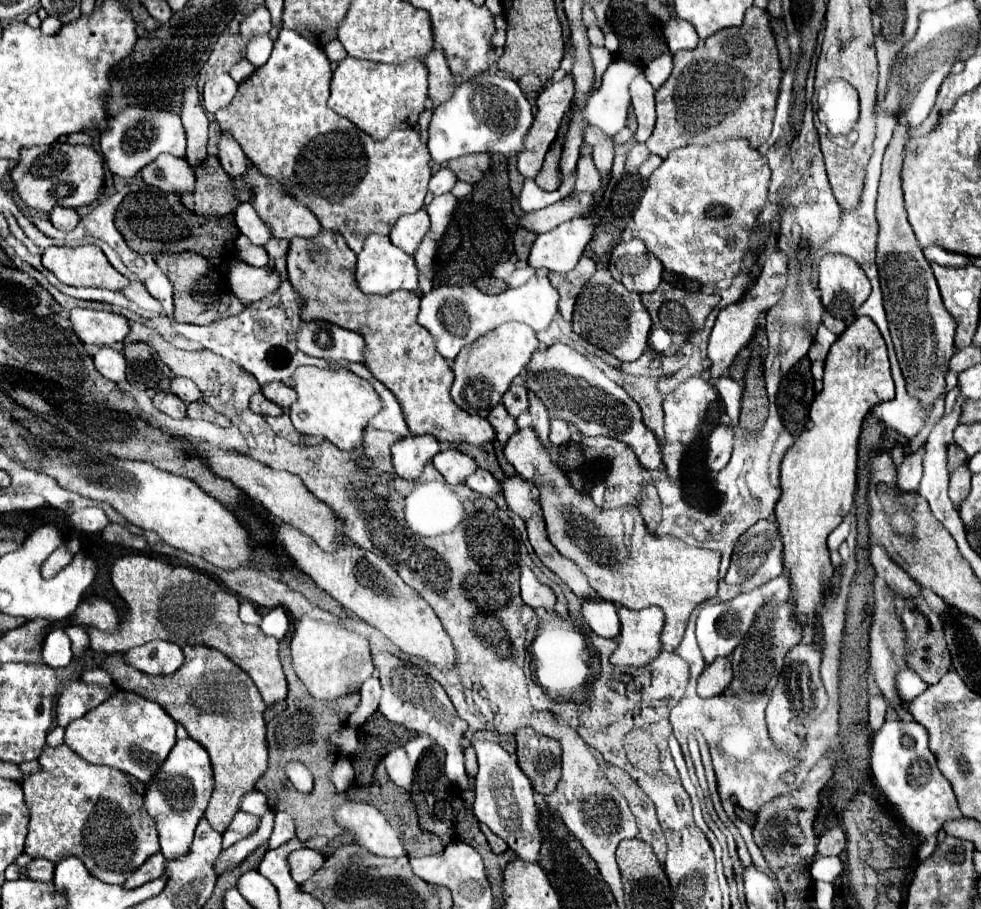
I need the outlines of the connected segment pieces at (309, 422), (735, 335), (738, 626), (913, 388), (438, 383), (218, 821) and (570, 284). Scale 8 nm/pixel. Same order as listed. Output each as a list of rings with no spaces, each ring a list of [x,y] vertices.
[[[299,366],[291,376],[291,388],[297,392],[297,402],[289,406],[289,416],[297,432],[323,436],[341,450],[359,448],[363,430],[371,416],[379,412],[379,400],[359,400],[351,392],[339,392],[339,388],[327,388],[327,368]]]
[[[769,248],[761,274],[755,282],[755,286],[743,296],[743,300],[731,304],[727,310],[723,310],[713,326],[713,332],[709,336],[709,348],[707,348],[707,356],[711,360],[711,378],[717,380],[725,374],[725,370],[729,368],[729,364],[733,362],[733,358],[737,356],[737,352],[751,340],[755,326],[757,326],[757,318],[761,312],[769,310],[771,306],[775,306],[779,302],[779,298],[783,296],[783,290],[787,286],[787,254],[779,248]]]
[[[781,574],[773,582],[761,586],[761,588],[755,588],[753,592],[739,594],[733,600],[705,604],[701,608],[701,612],[699,612],[699,616],[697,616],[697,642],[699,642],[699,648],[701,648],[703,656],[705,656],[705,660],[711,664],[719,656],[729,656],[735,650],[735,646],[739,644],[739,638],[741,638],[741,636],[735,636],[735,630],[749,630],[749,626],[755,620],[757,610],[769,598],[773,602],[783,602],[783,600],[787,600],[789,592],[791,592],[791,580],[787,578],[787,574]]]
[[[899,124],[883,158],[883,174],[877,198],[877,222],[879,222],[877,268],[881,278],[889,330],[897,350],[899,366],[907,382],[907,390],[921,402],[933,404],[945,388],[945,372],[949,368],[951,356],[955,354],[953,334],[957,324],[953,316],[949,316],[949,312],[945,310],[933,270],[923,258],[915,234],[911,232],[911,224],[907,224],[907,212],[903,206],[903,190],[901,190],[901,164],[907,136],[909,136],[907,126]]]
[[[321,230],[313,238],[295,238],[291,240],[289,252],[287,252],[287,278],[295,288],[295,294],[303,300],[301,306],[301,320],[327,320],[333,324],[339,324],[341,328],[355,330],[363,334],[365,338],[365,366],[369,372],[385,384],[397,398],[405,422],[411,430],[411,434],[431,434],[439,442],[449,442],[449,444],[485,444],[495,438],[493,426],[481,418],[473,416],[465,410],[461,410],[453,400],[451,400],[451,384],[453,384],[453,370],[449,368],[447,360],[437,352],[435,340],[431,332],[417,322],[419,314],[419,296],[409,290],[397,290],[387,296],[367,296],[363,294],[357,284],[355,284],[355,262],[357,256],[351,252],[351,248],[345,244],[345,238],[339,232],[333,230]]]
[[[185,646],[185,662],[171,676],[147,676],[119,660],[121,654],[109,654],[101,664],[113,678],[119,690],[139,694],[163,706],[169,716],[183,724],[187,734],[199,742],[213,764],[215,790],[205,810],[207,822],[223,832],[233,820],[243,794],[255,788],[255,782],[267,770],[267,740],[265,740],[265,702],[253,680],[227,656],[207,646]]]
[[[581,258],[577,266],[567,274],[549,272],[549,282],[559,292],[559,312],[567,322],[571,320],[573,304],[575,304],[579,290],[591,278],[593,272],[595,272],[595,262],[591,258]]]

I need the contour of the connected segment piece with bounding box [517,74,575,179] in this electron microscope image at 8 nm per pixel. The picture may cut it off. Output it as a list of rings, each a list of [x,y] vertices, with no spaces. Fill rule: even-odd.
[[[567,74],[563,80],[559,82],[553,82],[549,80],[545,90],[539,94],[537,98],[537,114],[535,114],[535,120],[533,120],[533,126],[531,130],[527,132],[525,136],[525,150],[519,154],[519,160],[517,160],[517,168],[519,168],[519,174],[524,178],[535,179],[543,166],[543,160],[551,148],[551,144],[555,142],[555,136],[557,136],[557,130],[565,118],[565,114],[569,112],[571,108],[571,102],[573,102],[573,94],[575,94],[575,84],[573,84],[573,78]]]

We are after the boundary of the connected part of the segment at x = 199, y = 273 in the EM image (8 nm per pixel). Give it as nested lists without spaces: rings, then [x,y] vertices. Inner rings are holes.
[[[197,252],[159,254],[157,264],[167,274],[167,278],[171,280],[171,284],[175,288],[175,296],[173,296],[175,298],[175,318],[179,322],[205,326],[205,324],[213,324],[221,318],[241,314],[245,310],[245,304],[231,292],[225,272],[221,272],[213,264],[209,264],[209,260],[203,258],[201,254],[197,254]],[[225,298],[229,300],[229,304],[223,302]]]

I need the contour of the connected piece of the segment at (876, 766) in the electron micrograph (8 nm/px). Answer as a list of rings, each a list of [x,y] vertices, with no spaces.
[[[887,720],[883,724],[883,728],[875,734],[873,738],[873,748],[871,748],[871,770],[875,776],[875,784],[879,788],[879,792],[885,796],[885,800],[897,810],[897,816],[901,818],[901,822],[921,838],[921,846],[917,852],[917,858],[923,860],[927,858],[937,844],[937,832],[941,830],[943,822],[953,820],[953,818],[961,818],[961,810],[957,804],[957,798],[953,794],[953,788],[949,784],[949,780],[939,772],[937,764],[935,764],[935,756],[931,754],[931,750],[927,748],[927,730],[917,724],[917,722],[893,722]]]

